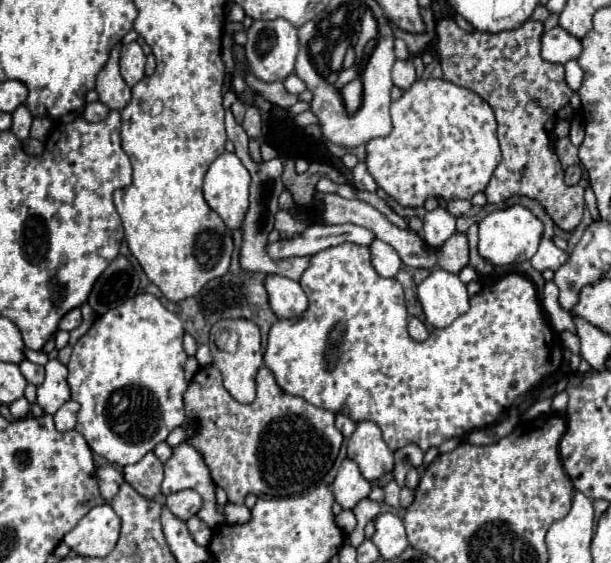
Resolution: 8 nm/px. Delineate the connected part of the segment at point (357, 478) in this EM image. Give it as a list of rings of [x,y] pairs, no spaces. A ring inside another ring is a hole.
[[[344,459],[332,483],[332,491],[342,509],[354,509],[358,501],[368,497],[370,483],[362,477],[358,465],[352,459]]]

